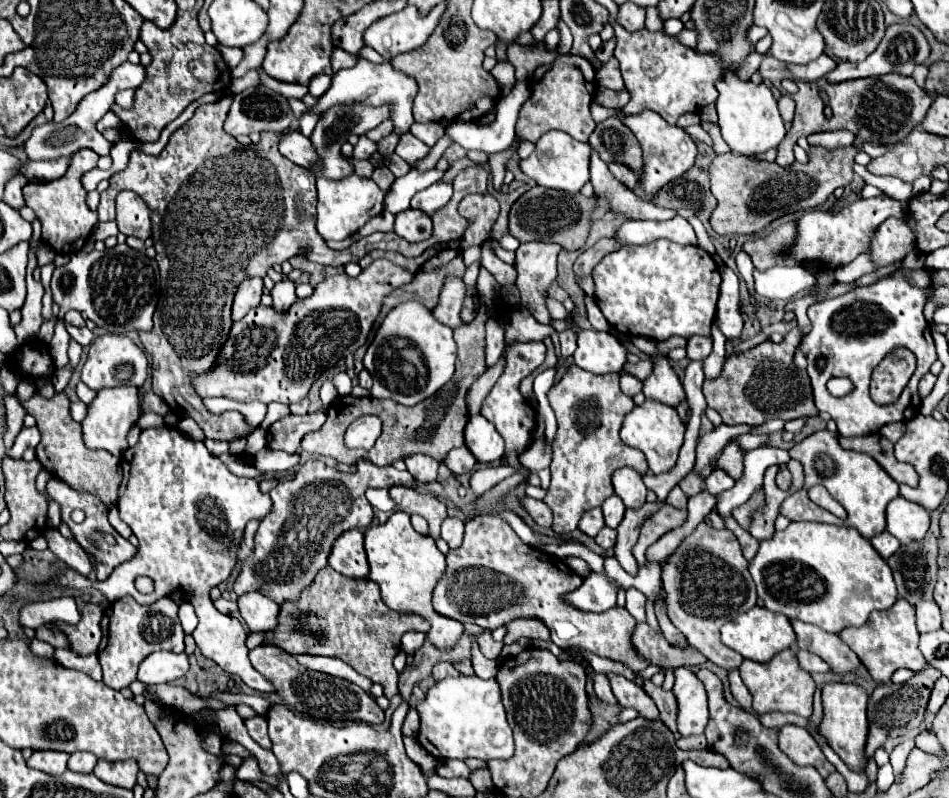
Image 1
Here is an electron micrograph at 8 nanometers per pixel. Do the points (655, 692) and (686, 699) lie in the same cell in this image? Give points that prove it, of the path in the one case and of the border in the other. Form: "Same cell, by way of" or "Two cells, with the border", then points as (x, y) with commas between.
Two cells, with the border (672, 691), (677, 701), (678, 712), (676, 725), (678, 726), (678, 731)

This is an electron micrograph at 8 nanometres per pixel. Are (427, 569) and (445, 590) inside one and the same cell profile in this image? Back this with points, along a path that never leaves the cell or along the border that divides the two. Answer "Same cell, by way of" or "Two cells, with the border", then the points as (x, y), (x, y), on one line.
Two cells, with the border (446, 555), (446, 570), (432, 593), (432, 605), (440, 615), (458, 620), (465, 625)

